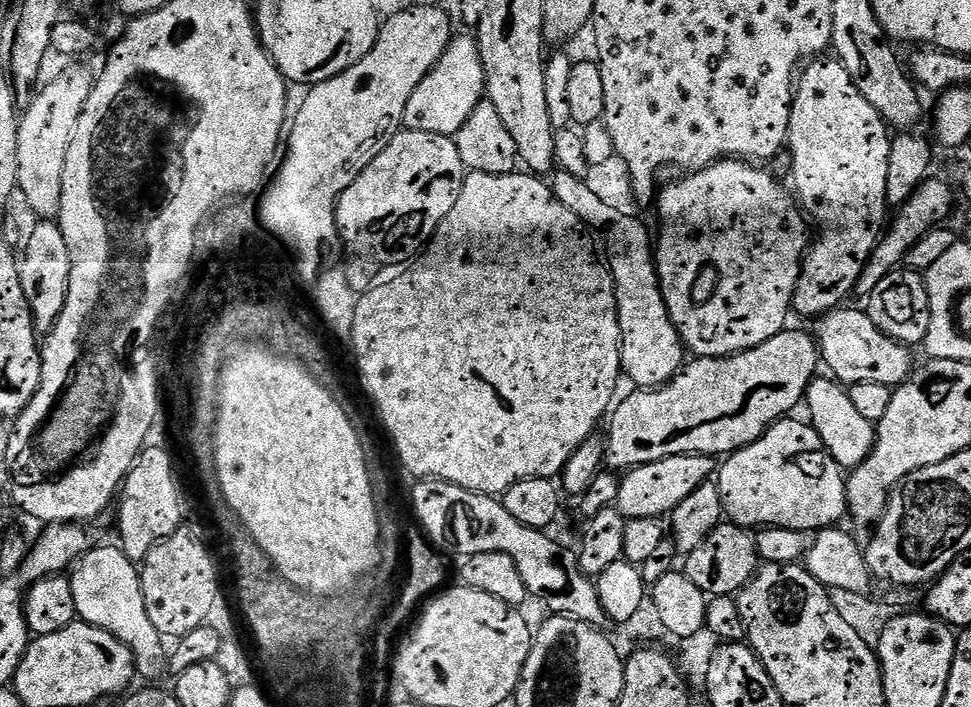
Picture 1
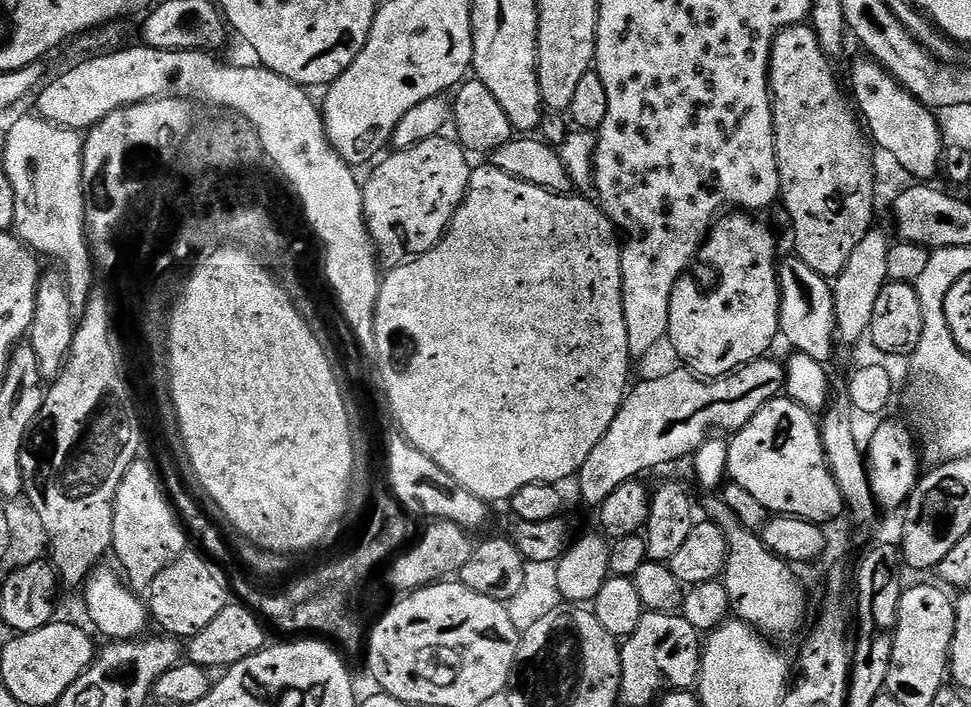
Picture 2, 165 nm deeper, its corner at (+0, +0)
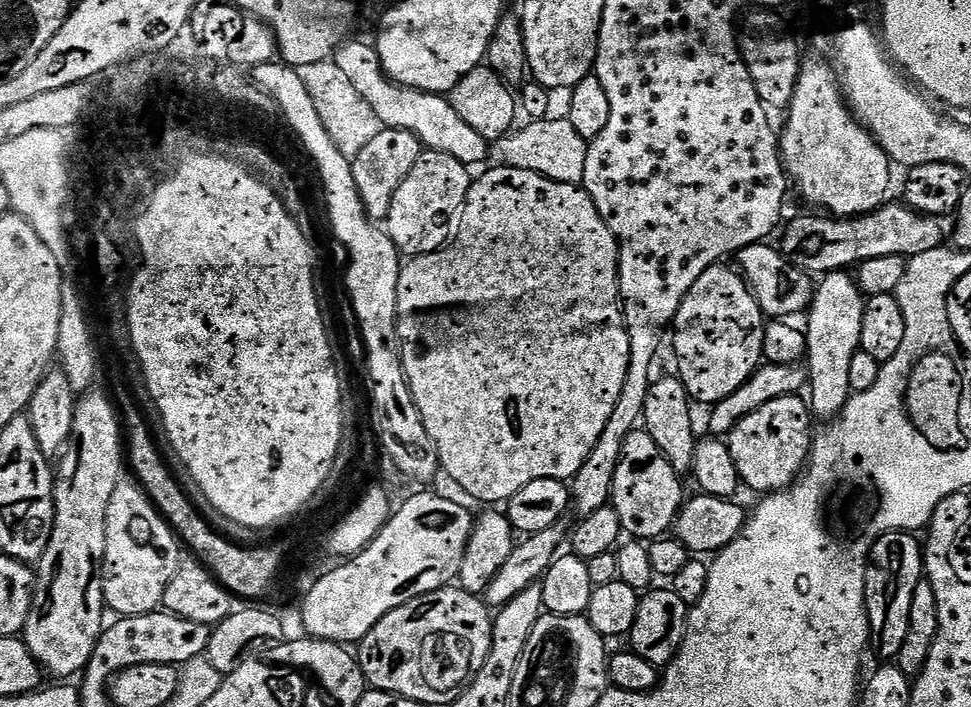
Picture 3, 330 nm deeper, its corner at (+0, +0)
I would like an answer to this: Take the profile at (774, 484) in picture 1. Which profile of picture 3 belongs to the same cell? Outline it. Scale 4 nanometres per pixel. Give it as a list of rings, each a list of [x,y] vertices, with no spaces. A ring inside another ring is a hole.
[[[800,394],[774,398],[774,402],[766,402],[766,406],[742,417],[726,437],[730,458],[738,466],[741,481],[759,494],[778,492],[797,483],[799,472],[803,468],[805,471],[810,460],[814,439],[812,423],[809,401]]]

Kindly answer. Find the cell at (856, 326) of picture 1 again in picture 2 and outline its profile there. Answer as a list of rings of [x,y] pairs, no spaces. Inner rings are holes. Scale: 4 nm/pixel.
[[[789,254],[778,264],[780,277],[780,331],[793,344],[796,352],[814,358],[819,364],[827,365],[832,356],[832,344],[836,335],[836,315],[832,284],[825,277],[814,274],[800,257]]]

